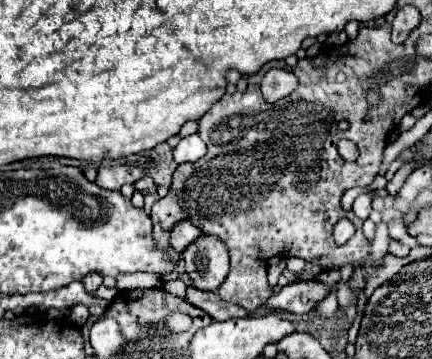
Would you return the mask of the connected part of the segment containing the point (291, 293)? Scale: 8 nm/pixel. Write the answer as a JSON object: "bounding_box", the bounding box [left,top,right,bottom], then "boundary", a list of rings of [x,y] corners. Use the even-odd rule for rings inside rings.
{"bounding_box":[267,280,331,314],"boundary":[[[299,280],[293,282],[285,288],[281,288],[281,292],[273,294],[273,298],[267,300],[267,306],[271,310],[287,310],[293,314],[309,314],[315,310],[315,306],[327,298],[331,292],[331,286],[325,286],[321,282],[315,280]]]}

